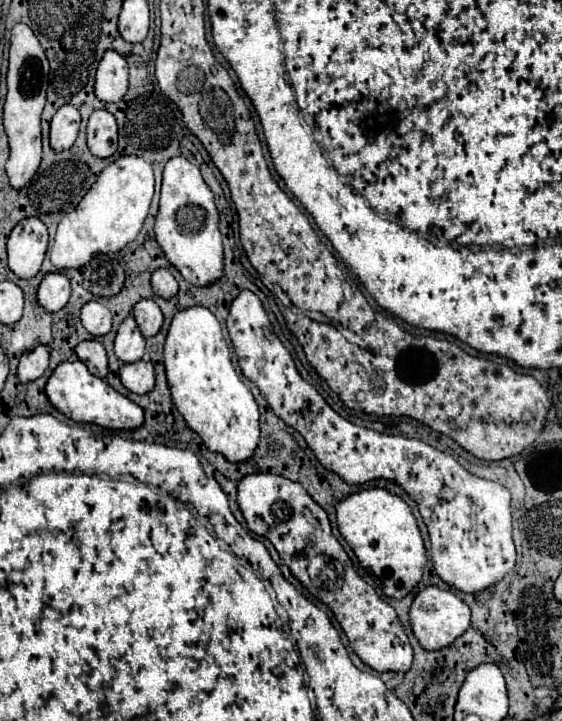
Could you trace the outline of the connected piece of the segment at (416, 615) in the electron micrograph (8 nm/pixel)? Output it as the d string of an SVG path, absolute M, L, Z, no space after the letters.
M426 587L422 591L418 591L418 595L414 597L412 605L410 605L410 623L412 623L412 631L414 637L418 639L418 643L424 649L442 649L448 647L454 639L458 639L470 625L470 607L460 601L452 591L448 589L440 589L440 587Z

